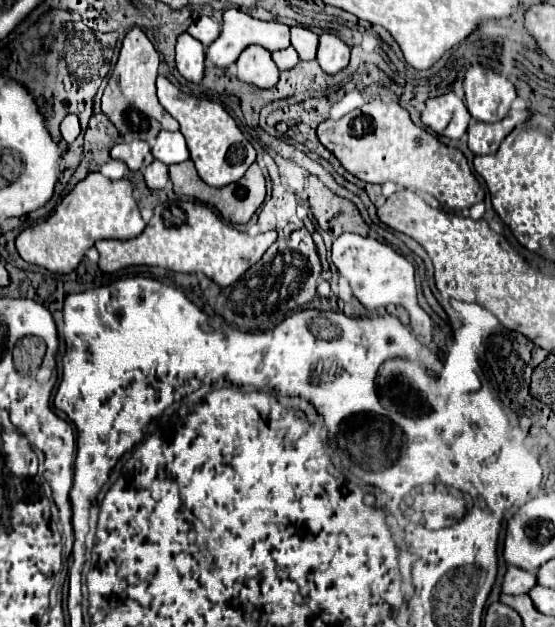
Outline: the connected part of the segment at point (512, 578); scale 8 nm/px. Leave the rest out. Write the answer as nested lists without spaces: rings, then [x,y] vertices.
[[[508,567],[502,583],[502,591],[506,595],[526,595],[536,585],[536,575],[528,571],[520,571],[518,567]]]

